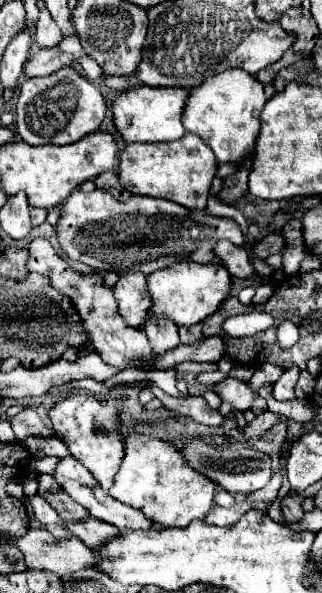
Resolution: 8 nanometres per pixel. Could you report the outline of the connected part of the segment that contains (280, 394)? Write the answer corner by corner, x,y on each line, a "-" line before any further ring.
290,367
286,369
280,379
274,383
274,399
278,401
288,401
288,399
294,399
294,385
298,381
298,375
300,375
300,369
296,367

